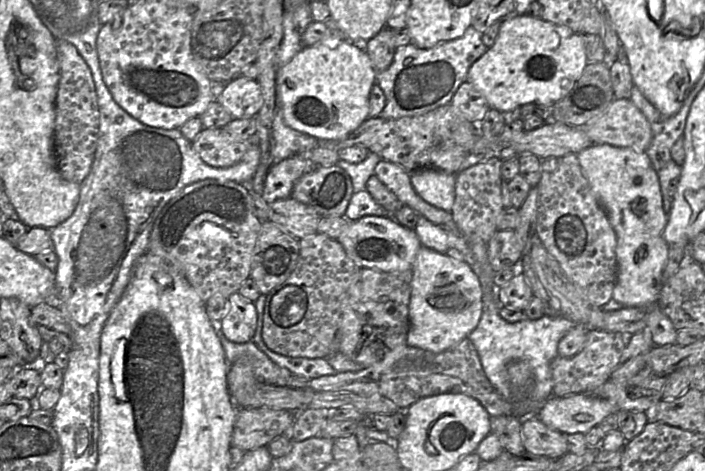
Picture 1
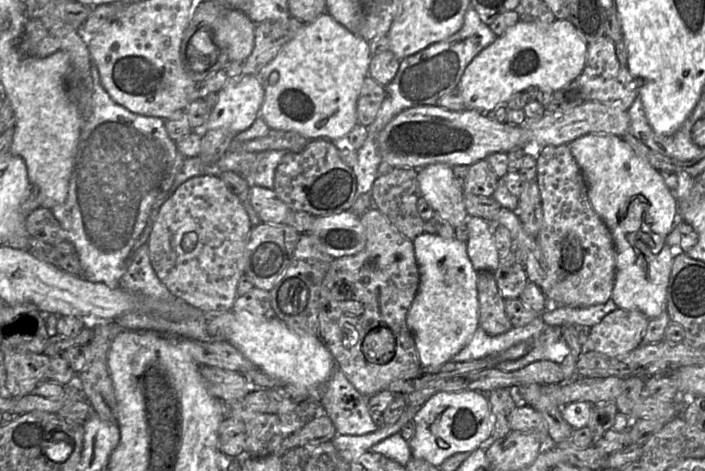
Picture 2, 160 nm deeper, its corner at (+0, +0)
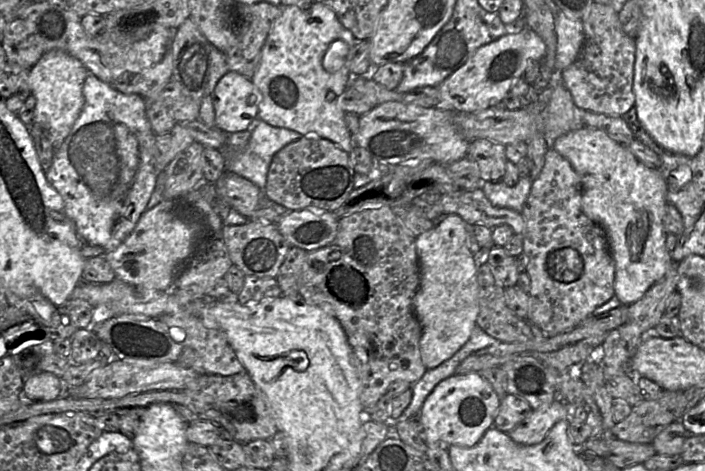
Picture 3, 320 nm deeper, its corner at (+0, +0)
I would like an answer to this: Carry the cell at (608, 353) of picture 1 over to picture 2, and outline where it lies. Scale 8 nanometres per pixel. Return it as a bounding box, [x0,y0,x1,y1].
[588,308,650,357]

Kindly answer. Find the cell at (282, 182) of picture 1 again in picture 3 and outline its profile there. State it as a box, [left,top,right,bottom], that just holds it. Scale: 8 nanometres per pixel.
[220,118,302,192]

